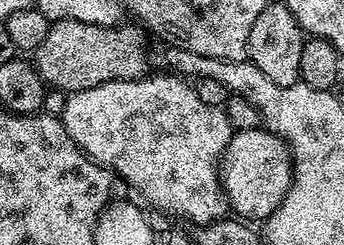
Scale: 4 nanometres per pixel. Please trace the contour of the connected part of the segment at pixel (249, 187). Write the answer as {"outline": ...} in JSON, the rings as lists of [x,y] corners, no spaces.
{"outline":[[[264,127],[238,129],[221,156],[221,191],[230,210],[249,223],[264,223],[283,203],[293,182],[293,159],[288,145]]]}

